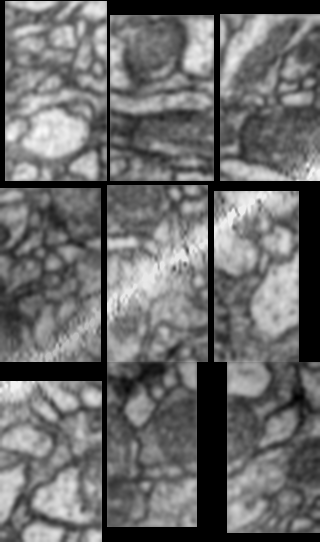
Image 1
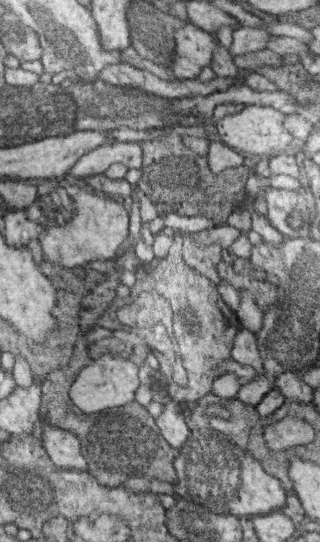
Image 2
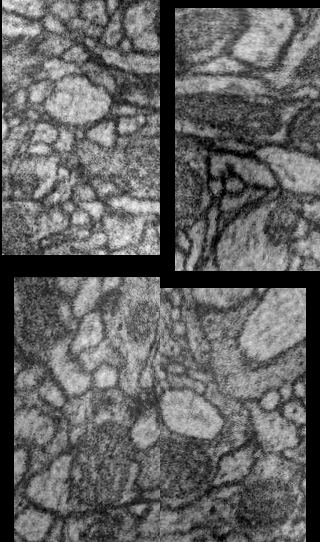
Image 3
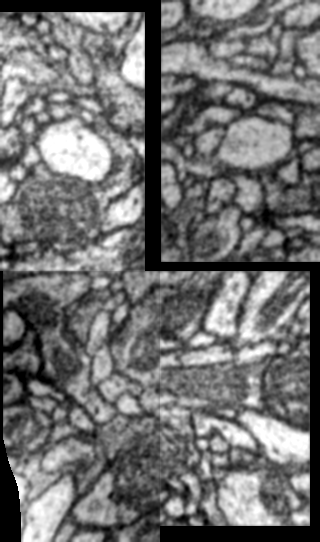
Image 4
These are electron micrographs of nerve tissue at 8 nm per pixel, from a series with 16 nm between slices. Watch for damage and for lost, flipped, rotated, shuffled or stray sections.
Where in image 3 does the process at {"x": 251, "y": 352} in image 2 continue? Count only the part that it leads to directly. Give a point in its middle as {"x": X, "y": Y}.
{"x": 91, "y": 334}

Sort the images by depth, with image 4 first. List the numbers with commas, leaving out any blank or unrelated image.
4, 3, 1, 2

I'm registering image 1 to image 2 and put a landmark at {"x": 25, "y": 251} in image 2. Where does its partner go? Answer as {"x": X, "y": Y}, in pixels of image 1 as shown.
{"x": 272, "y": 264}

